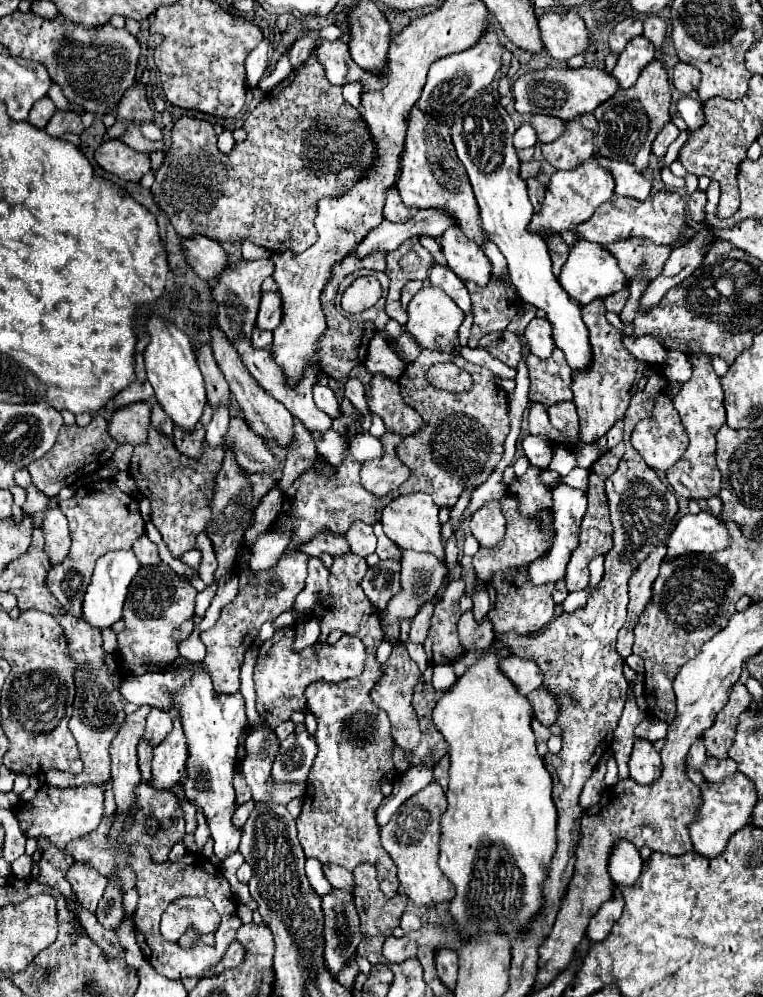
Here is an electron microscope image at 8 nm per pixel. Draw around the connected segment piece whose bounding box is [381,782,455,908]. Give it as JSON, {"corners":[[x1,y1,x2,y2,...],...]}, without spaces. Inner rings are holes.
{"corners":[[431,782,423,790,413,794,409,800,405,800,405,804,399,806,399,812,395,812,395,816,391,816,389,824,381,828,381,844,399,868,397,878,399,878,401,890,417,906,423,906,423,908,429,908,431,904,449,902,455,896,453,884,437,866,439,836,441,836,439,820,441,820,445,808,447,808,445,792,441,790,439,784]]}

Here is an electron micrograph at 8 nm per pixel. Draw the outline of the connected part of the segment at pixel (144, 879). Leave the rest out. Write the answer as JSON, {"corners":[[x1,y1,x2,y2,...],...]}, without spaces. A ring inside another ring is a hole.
{"corners":[[131,844,127,848,127,854,129,854,127,862,137,876,135,890,139,892,139,902,137,902,137,908,133,914,133,922,135,922,137,944,141,948,145,960,165,978,171,978,171,980,181,980,187,976,199,978,207,968,211,968,215,962,219,962,219,958,227,950,227,944,231,944,235,940,235,932,241,926,241,920,237,916,237,902,231,894,229,882,225,880,223,872,201,854,185,854,183,860,173,862,173,864,169,860,163,864,151,862,145,846,141,846,141,844],[181,896,205,896,215,904,215,910,221,916,221,924,219,924,219,930,215,932,213,946,197,942,197,944,193,944,193,948,185,950,179,944,171,944,171,942,163,940,163,936,159,934,159,918,161,918,163,910,167,908,167,902,173,902]]}

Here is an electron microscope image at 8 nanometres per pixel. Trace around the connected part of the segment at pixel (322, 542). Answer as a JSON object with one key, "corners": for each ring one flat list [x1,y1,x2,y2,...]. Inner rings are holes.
{"corners":[[323,530,323,532,315,534,309,542,301,544,299,552,309,554,309,556,319,556,321,552,327,552,327,554,335,556,335,554,349,552,349,544,343,534,333,534,329,530]]}

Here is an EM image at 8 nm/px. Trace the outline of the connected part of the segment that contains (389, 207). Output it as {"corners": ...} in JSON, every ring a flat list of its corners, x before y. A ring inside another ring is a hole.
{"corners":[[389,186,385,190,385,204,383,204,383,218,389,222,405,222,411,216,415,216,415,208,407,208,401,200,399,200,399,192,395,186]]}

